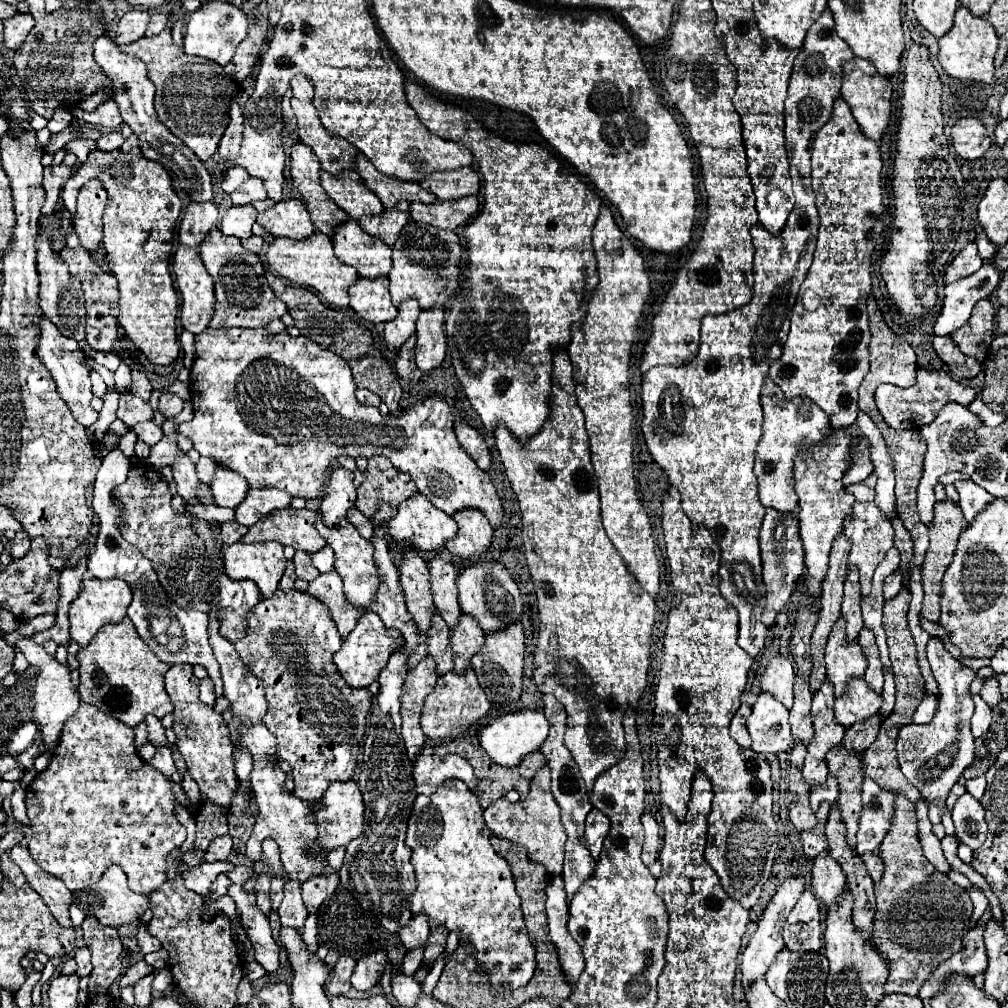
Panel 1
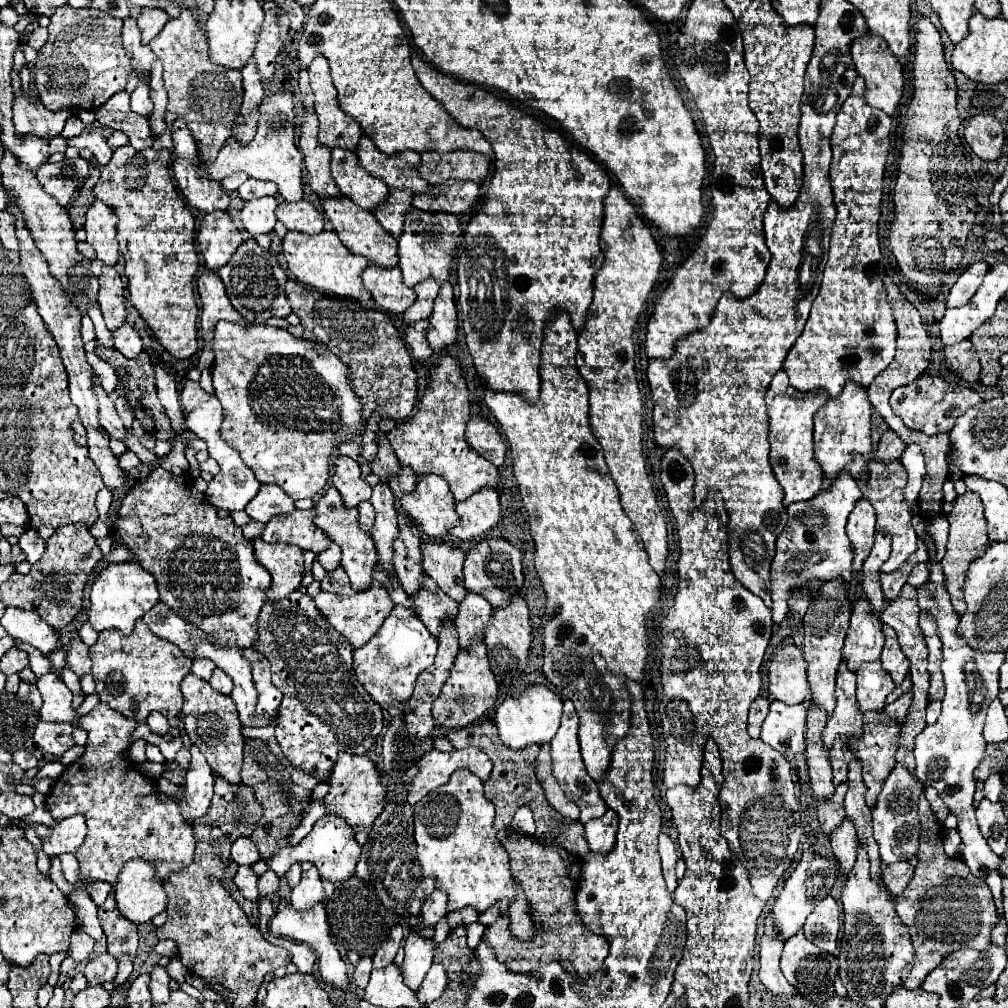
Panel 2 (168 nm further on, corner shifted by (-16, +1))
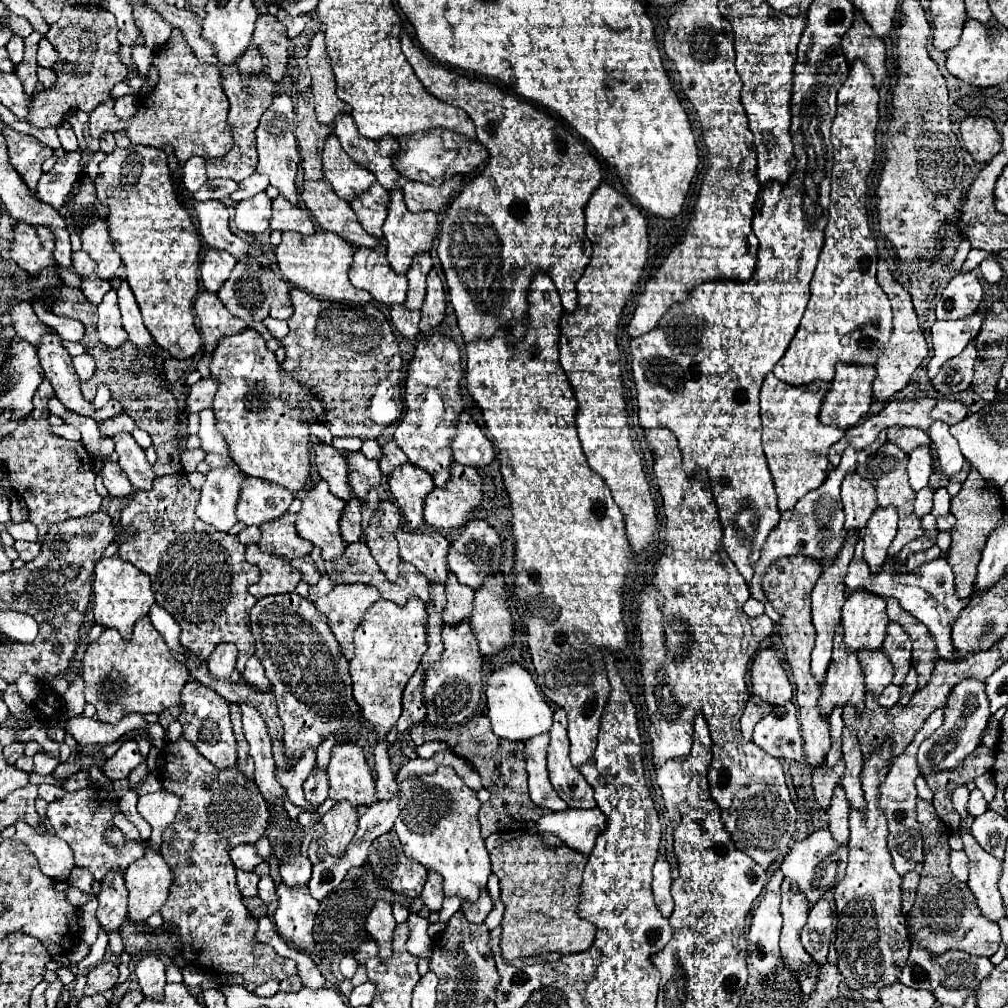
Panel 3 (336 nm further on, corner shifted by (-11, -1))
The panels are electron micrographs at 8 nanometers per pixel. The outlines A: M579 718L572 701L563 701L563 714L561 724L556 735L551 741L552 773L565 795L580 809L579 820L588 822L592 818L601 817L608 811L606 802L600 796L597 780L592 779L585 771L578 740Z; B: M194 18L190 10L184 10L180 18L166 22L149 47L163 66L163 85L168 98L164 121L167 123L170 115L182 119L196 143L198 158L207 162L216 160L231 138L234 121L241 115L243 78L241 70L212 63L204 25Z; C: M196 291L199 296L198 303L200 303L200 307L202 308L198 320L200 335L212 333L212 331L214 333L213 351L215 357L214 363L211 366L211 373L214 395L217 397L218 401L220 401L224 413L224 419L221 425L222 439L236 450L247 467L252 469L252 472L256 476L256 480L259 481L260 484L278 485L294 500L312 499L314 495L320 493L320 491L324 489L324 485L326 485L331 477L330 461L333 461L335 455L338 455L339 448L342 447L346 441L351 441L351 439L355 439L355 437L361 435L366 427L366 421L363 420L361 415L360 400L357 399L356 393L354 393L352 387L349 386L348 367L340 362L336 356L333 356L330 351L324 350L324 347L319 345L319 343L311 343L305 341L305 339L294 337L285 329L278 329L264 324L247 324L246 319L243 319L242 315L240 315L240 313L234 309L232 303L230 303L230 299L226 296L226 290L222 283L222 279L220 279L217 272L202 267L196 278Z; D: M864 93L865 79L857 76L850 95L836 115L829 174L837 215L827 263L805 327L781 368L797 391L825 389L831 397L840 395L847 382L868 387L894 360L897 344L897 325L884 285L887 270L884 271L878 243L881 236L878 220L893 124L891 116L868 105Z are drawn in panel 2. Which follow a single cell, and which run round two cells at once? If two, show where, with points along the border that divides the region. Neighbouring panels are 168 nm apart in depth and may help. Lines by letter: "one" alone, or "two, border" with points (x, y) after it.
A: one
B: one
C: two, border (247, 325), (222, 319), (213, 328), (213, 332)
D: one

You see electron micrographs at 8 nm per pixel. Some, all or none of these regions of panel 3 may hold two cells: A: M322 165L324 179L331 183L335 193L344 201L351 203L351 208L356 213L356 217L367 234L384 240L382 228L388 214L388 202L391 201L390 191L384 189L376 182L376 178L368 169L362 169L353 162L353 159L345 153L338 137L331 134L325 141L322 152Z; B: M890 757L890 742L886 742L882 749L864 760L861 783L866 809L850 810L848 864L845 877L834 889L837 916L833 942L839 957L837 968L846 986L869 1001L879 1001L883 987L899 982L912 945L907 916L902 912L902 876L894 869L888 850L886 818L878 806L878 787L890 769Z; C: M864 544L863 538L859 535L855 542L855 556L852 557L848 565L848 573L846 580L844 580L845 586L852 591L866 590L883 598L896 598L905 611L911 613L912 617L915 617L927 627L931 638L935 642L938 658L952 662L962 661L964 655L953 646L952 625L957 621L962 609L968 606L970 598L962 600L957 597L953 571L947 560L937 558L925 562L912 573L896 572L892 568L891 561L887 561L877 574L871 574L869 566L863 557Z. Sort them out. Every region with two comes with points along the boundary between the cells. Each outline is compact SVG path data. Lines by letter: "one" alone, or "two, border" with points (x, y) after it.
A: two, border (376, 182), (363, 192), (350, 202)
B: one
C: one

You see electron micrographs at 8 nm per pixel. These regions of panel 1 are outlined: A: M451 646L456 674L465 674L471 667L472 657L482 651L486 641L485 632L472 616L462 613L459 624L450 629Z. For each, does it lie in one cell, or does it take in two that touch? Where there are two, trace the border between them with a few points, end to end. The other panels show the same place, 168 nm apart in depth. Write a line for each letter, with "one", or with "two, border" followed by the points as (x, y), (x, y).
A: one

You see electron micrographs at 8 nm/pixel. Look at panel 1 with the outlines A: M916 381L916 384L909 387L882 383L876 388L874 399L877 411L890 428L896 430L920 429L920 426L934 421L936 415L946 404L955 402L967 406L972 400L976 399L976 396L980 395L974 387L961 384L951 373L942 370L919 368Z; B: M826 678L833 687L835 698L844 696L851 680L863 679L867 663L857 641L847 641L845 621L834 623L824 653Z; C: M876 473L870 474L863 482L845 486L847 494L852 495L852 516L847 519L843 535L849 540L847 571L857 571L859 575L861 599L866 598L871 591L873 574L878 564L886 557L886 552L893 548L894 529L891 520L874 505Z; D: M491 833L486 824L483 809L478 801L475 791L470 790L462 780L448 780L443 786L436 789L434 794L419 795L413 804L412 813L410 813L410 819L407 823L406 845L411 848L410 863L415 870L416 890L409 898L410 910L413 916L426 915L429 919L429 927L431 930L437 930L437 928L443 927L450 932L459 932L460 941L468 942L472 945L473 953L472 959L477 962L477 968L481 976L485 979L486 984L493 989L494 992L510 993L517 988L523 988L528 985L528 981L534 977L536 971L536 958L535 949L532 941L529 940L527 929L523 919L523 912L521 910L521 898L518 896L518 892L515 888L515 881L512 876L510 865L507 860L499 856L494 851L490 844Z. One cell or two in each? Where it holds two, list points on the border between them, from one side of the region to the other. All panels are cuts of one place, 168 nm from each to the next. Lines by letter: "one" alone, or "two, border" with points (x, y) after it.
A: one
B: one
C: one
D: one

